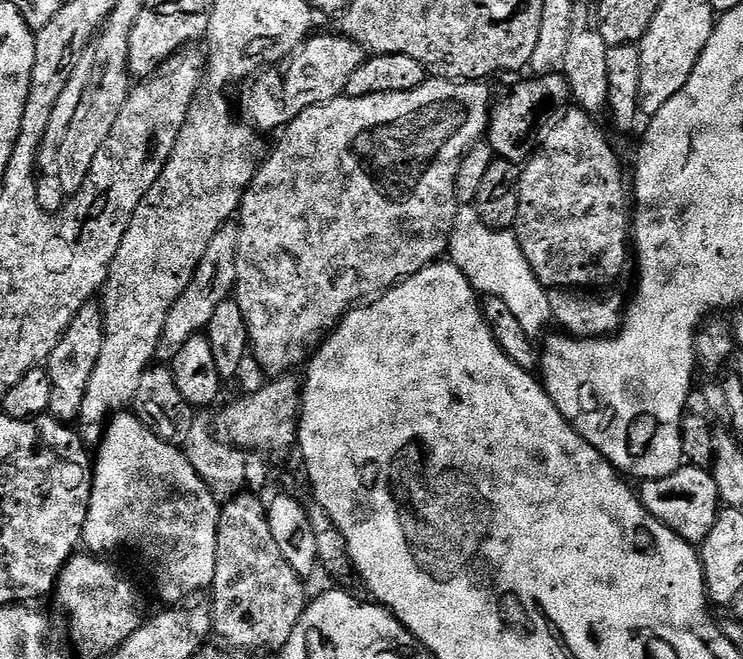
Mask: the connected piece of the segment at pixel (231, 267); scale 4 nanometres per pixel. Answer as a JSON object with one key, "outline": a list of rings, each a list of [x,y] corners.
{"outline":[[[235,223],[224,224],[214,238],[210,238],[210,246],[206,246],[206,254],[202,254],[202,262],[198,262],[198,270],[194,270],[194,278],[186,290],[182,290],[182,298],[170,306],[170,314],[166,314],[164,337],[160,340],[159,359],[171,361],[190,342],[190,338],[201,335],[207,329],[214,310],[222,306],[224,300],[233,295],[238,274],[238,246],[240,230]]]}

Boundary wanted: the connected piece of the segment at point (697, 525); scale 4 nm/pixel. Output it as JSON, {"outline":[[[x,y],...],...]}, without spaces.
{"outline":[[[682,466],[666,478],[641,480],[638,484],[638,495],[642,506],[646,506],[646,510],[650,510],[654,518],[658,518],[658,522],[670,526],[674,534],[694,546],[703,544],[712,533],[718,509],[722,504],[716,477],[707,467]]]}

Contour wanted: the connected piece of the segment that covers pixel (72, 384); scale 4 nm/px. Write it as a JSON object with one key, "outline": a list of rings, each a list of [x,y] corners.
{"outline":[[[99,303],[87,304],[70,322],[62,334],[54,354],[48,359],[46,371],[52,379],[52,393],[48,412],[58,420],[65,422],[79,421],[82,410],[82,398],[86,398],[86,386],[90,386],[90,376],[98,366],[98,356],[102,354],[104,337],[104,310]]]}

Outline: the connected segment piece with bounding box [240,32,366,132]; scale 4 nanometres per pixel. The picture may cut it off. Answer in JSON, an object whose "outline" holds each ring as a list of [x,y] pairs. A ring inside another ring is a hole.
{"outline":[[[337,33],[319,34],[309,37],[289,57],[282,88],[280,90],[280,104],[274,100],[274,92],[280,88],[280,80],[276,76],[270,76],[268,72],[259,75],[253,83],[247,85],[242,91],[241,115],[259,131],[274,130],[281,131],[287,127],[303,110],[310,106],[320,105],[322,102],[336,100],[343,95],[347,89],[349,80],[354,71],[364,64],[366,50],[360,44],[354,43]]]}

